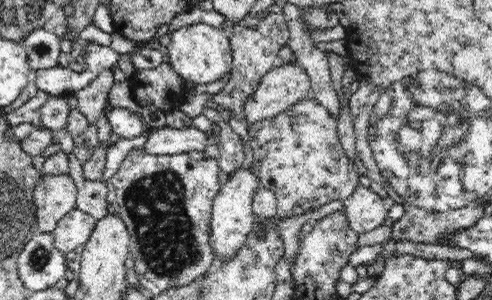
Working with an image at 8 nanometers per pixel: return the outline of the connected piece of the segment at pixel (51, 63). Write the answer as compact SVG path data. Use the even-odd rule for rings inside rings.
M44 29L29 32L25 38L25 51L31 68L45 70L59 66L62 61L63 41L55 33Z

